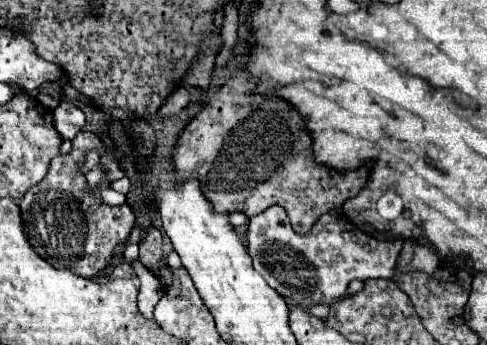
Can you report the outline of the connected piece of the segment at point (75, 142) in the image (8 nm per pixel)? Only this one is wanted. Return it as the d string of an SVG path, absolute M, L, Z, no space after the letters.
M80 131L72 139L70 155L56 155L46 177L32 189L28 189L24 199L20 199L18 203L24 233L32 249L52 267L68 269L80 277L96 277L110 263L114 247L126 243L134 227L134 213L128 205L108 207L98 197L92 197L88 193L88 183L80 173L80 165L90 149L96 149L102 157L102 165L106 165L108 169L106 181L124 177L118 161L108 149L102 147L102 141L94 133Z

